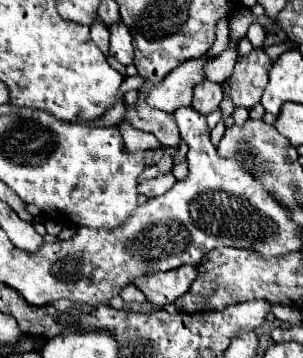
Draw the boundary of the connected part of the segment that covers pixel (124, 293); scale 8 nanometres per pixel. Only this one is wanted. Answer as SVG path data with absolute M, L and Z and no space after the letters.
M127 286L127 288L123 288L123 290L121 290L121 298L123 298L125 302L137 302L137 304L141 304L141 302L147 300L145 294L143 294L137 286Z

